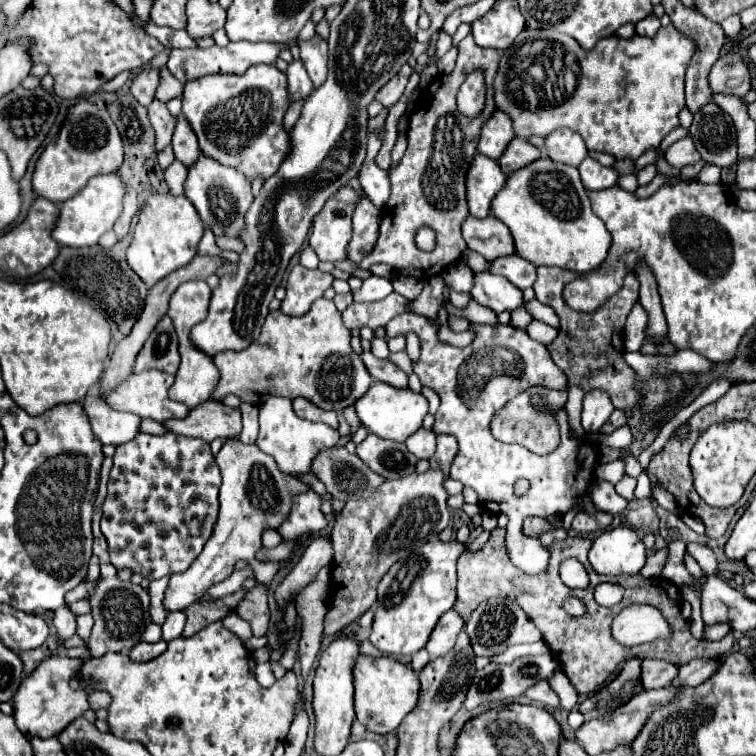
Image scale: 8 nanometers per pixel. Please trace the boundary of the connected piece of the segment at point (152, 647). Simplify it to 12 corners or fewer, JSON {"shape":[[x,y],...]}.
{"shape":[[139,642],[129,658],[149,662],[163,654],[167,642]]}

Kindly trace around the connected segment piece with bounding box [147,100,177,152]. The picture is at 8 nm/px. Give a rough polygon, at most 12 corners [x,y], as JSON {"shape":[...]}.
{"shape":[[153,100],[149,122],[157,138],[155,150],[161,152],[171,144],[177,118],[167,106]]}

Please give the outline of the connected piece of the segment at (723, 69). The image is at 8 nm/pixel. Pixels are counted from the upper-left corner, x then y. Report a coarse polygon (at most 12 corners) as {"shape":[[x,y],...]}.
{"shape":[[723,54],[711,68],[713,94],[745,96],[751,88],[747,58]]}

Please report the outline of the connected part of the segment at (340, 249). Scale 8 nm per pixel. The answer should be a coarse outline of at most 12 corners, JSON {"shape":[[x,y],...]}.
{"shape":[[341,188],[315,216],[309,246],[347,260],[359,192]]}

